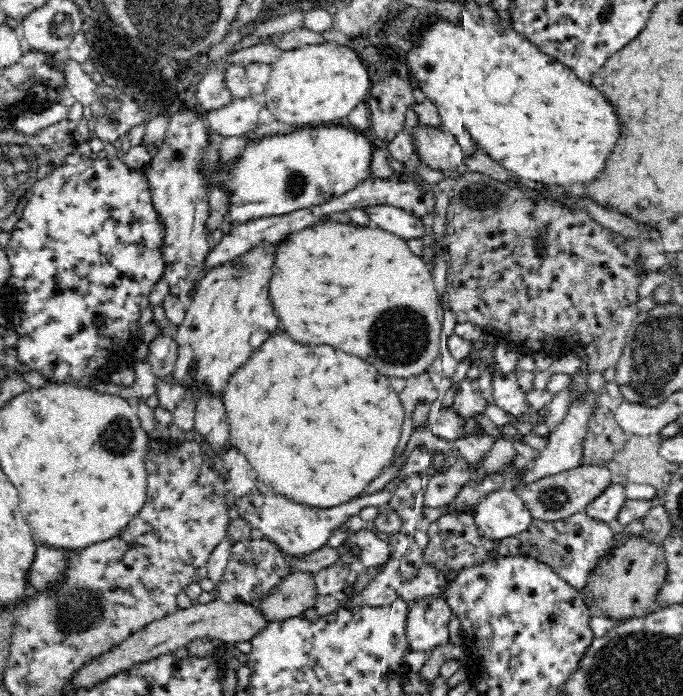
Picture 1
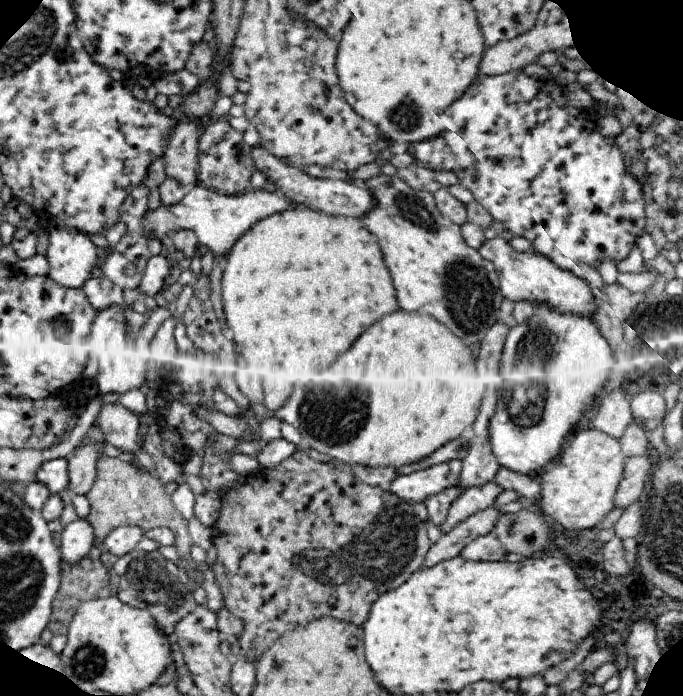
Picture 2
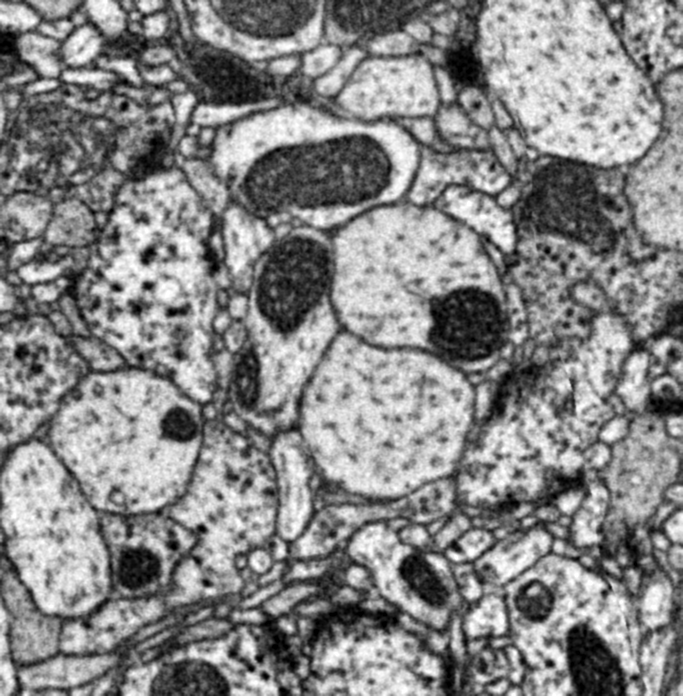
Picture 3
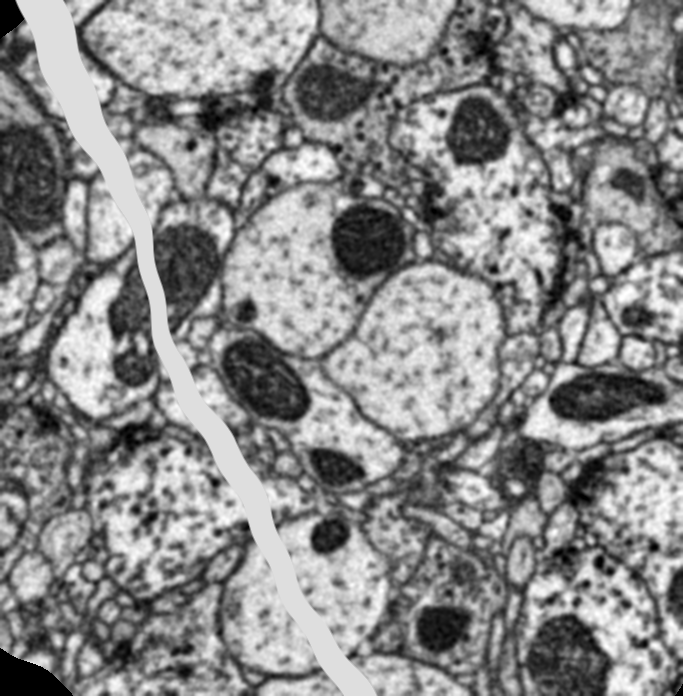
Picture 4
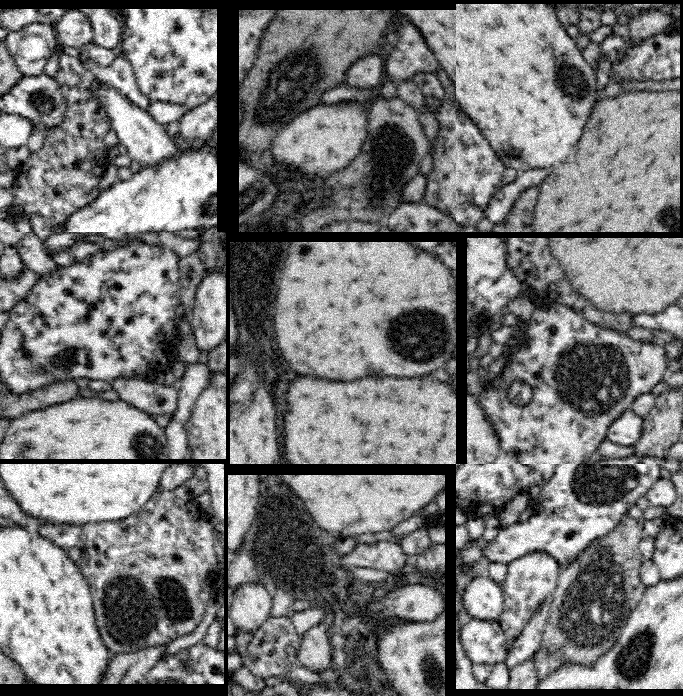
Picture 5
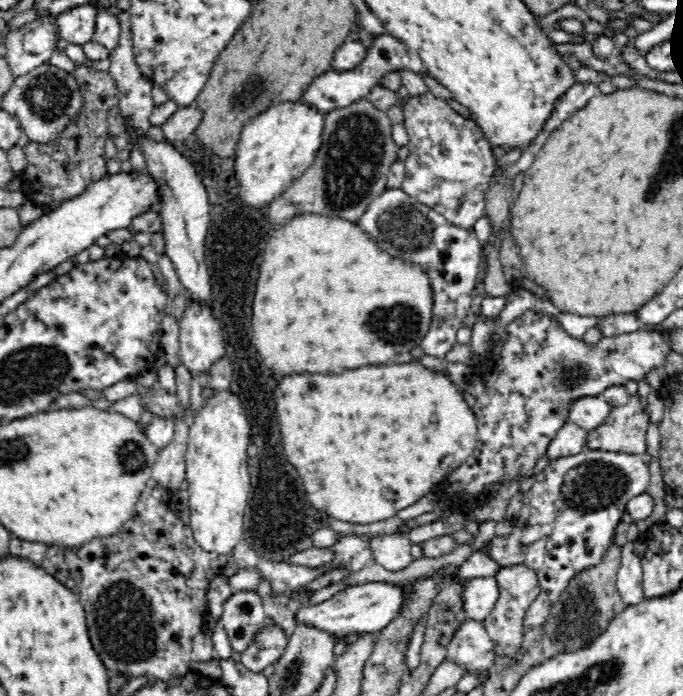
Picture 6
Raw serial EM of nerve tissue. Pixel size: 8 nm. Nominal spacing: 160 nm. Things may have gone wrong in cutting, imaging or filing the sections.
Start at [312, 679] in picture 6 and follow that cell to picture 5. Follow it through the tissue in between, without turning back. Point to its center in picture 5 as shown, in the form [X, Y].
[315, 653]

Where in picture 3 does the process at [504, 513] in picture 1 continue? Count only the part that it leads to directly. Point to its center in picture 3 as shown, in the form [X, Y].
[508, 558]

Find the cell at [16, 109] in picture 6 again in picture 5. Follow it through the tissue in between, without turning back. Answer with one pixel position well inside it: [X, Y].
[37, 97]

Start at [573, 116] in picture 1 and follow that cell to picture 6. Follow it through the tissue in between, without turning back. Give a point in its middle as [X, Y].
[474, 34]

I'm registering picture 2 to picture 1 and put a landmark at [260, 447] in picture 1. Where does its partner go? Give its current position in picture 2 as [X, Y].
[321, 230]

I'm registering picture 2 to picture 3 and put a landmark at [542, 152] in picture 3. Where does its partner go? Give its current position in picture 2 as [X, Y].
[429, 562]

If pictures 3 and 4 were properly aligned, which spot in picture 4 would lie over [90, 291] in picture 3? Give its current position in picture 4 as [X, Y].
[133, 561]

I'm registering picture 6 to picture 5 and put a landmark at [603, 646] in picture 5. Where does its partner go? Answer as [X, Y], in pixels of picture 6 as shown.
[584, 653]

